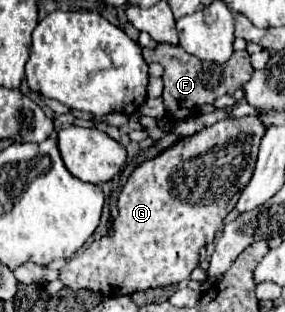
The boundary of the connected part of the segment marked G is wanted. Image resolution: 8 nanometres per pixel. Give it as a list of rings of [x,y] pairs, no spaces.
[[[245,116],[245,118],[225,118],[215,122],[209,128],[203,128],[201,132],[193,134],[193,136],[185,136],[181,142],[177,142],[177,146],[171,146],[169,150],[163,150],[159,156],[143,162],[139,168],[133,170],[133,174],[129,176],[129,180],[123,186],[123,192],[119,196],[119,216],[111,222],[111,234],[103,236],[99,240],[93,240],[83,252],[77,252],[61,270],[59,270],[59,280],[71,288],[71,290],[93,290],[99,292],[103,296],[123,296],[123,294],[133,294],[137,290],[149,290],[149,288],[159,288],[159,286],[169,286],[169,284],[179,284],[189,280],[189,274],[197,268],[199,264],[199,252],[203,246],[207,246],[209,242],[213,242],[219,226],[223,224],[223,218],[235,208],[241,192],[245,190],[245,186],[249,184],[249,178],[253,174],[255,168],[255,158],[257,158],[257,146],[261,142],[265,134],[265,126],[261,124],[261,120],[257,116]]]

